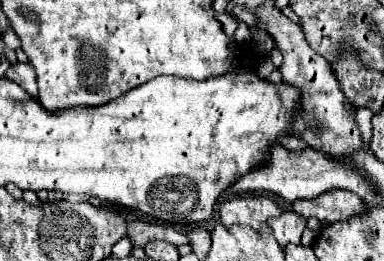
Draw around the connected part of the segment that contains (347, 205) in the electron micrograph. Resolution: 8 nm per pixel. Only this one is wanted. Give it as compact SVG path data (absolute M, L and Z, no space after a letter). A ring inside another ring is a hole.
M341 189L327 191L315 199L305 199L305 201L295 201L291 209L303 217L317 217L321 221L333 223L343 217L351 215L363 215L367 213L363 201L355 197L355 193L347 193Z

